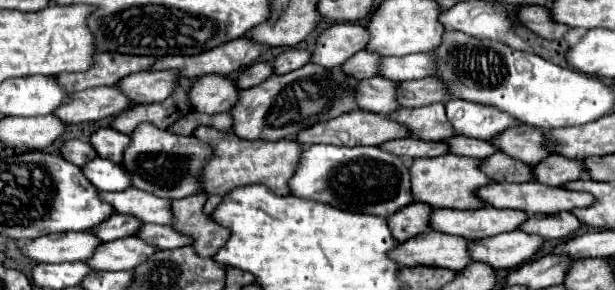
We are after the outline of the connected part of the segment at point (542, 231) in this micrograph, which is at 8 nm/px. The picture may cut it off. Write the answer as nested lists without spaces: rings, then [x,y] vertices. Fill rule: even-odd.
[[[560,212],[560,214],[536,214],[530,216],[520,230],[528,234],[540,234],[546,240],[568,240],[576,234],[580,228],[580,220],[572,212]]]

